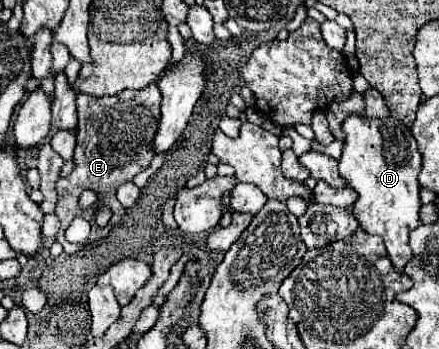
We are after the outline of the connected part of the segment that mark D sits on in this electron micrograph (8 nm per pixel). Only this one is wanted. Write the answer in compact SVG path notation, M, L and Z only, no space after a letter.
M349 116L343 122L347 134L343 156L339 160L339 174L345 178L347 186L353 188L359 198L353 204L353 216L359 220L365 232L383 238L387 254L397 272L403 272L405 264L411 260L409 232L415 230L419 220L419 172L423 158L417 150L417 140L411 130L394 118L361 118Z

